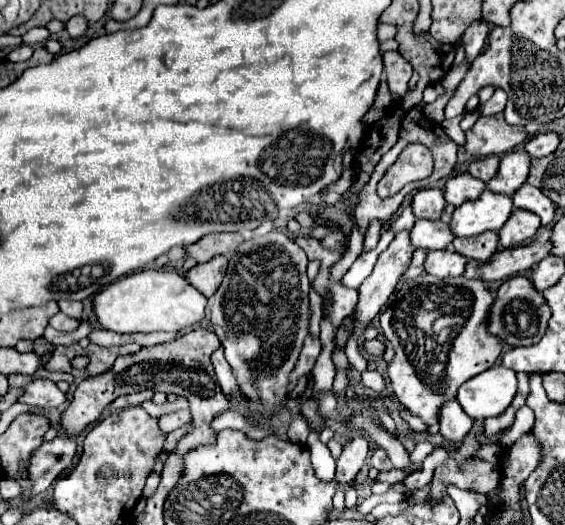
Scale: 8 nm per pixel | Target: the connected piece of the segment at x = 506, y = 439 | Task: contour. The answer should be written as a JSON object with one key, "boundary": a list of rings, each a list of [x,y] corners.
{"boundary":[[[529,406],[519,408],[517,414],[515,414],[513,426],[501,436],[501,444],[503,444],[505,448],[511,448],[523,434],[531,432],[531,428],[533,428],[533,418],[535,418],[535,416],[533,416],[533,410],[531,410]]]}

